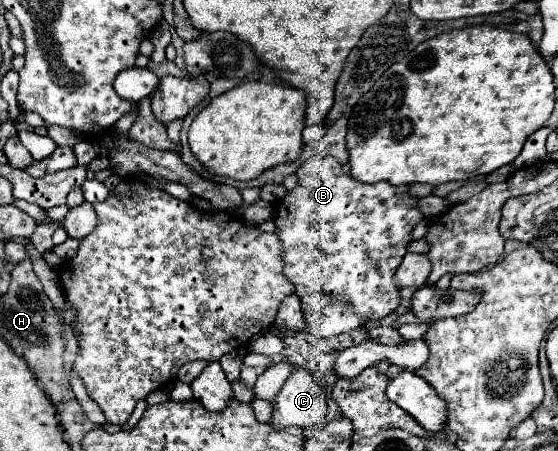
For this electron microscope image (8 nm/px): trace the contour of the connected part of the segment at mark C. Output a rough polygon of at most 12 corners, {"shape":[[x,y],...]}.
{"shape":[[295,367],[273,399],[271,423],[325,419],[327,389]]}

